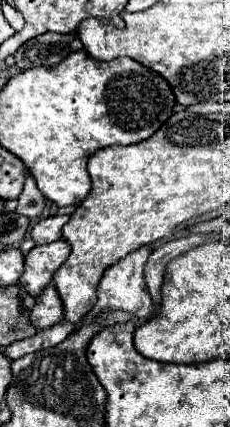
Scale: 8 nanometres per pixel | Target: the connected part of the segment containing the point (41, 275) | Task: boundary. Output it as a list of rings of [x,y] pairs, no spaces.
[[[60,239],[56,243],[36,245],[26,255],[24,273],[20,277],[22,289],[26,293],[38,297],[38,293],[42,293],[42,289],[52,281],[56,269],[66,261],[70,251],[72,251],[72,247],[64,239]]]

